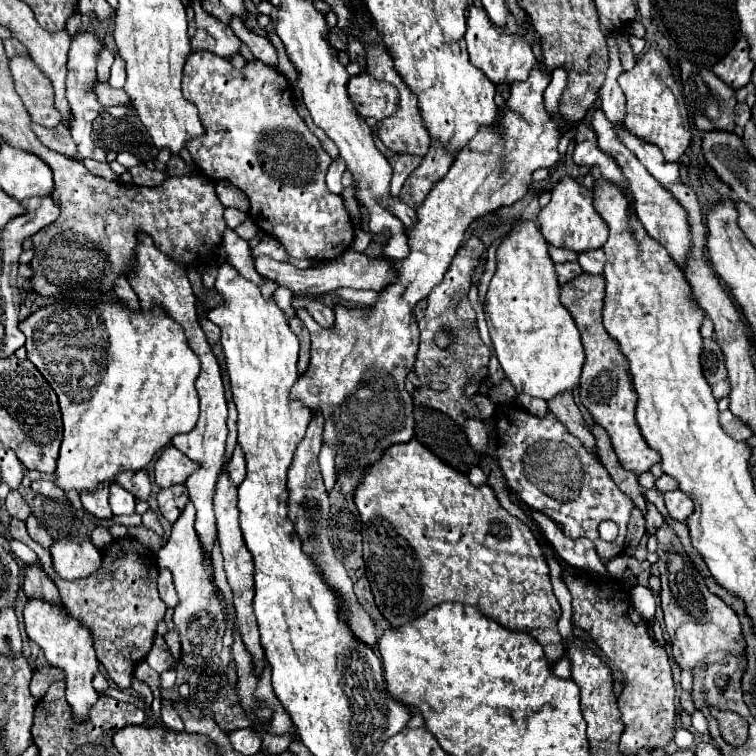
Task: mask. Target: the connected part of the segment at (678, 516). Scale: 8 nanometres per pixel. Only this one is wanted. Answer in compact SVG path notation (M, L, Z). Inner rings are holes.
M673 490L673 492L665 492L665 506L671 518L683 522L691 512L693 512L693 502L681 492L681 490Z

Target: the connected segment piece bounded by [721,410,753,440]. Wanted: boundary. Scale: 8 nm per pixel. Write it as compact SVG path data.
M729 410L721 412L721 426L727 426L727 430L733 434L733 438L745 438L747 440L747 438L753 436L751 428L741 418L731 414Z

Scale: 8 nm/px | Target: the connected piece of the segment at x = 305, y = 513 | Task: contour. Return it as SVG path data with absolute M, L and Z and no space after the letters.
M317 414L317 416L311 418L307 434L305 434L305 438L301 440L301 444L295 450L293 466L291 466L289 474L287 474L287 486L289 486L289 494L291 494L291 504L289 504L291 518L297 524L297 530L301 534L301 538L305 538L305 542L307 542L305 544L305 552L309 552L309 556L317 562L317 566L325 574L325 580L331 582L331 586L337 592L341 592L341 598L343 598L343 602L347 606L347 610L341 610L341 612L347 612L347 622L349 622L349 626L353 626L353 634L357 634L357 638L369 642L371 646L377 646L375 624L371 622L369 614L363 612L361 604L357 602L357 598L353 594L353 582L347 576L343 564L335 558L333 548L329 544L329 536L327 536L329 498L327 498L327 490L323 486L323 478L321 478L321 472L319 472L319 462L317 462L317 454L319 454L319 450L323 446L323 442L321 442L321 430L323 430L323 418L321 418L321 414Z

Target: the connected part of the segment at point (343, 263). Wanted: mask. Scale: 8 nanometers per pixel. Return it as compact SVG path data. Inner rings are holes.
M345 250L343 254L339 254L337 258L329 260L329 262L321 262L313 268L307 268L307 270L299 270L291 264L285 264L285 262L277 262L273 258L255 258L255 266L257 266L257 272L263 274L265 278L273 280L277 286L285 286L293 292L293 296L321 296L325 292L331 292L331 290L337 290L341 286L349 286L349 288L371 288L371 290L385 290L385 286L389 286L391 282L397 280L397 270L385 262L385 258L367 258L363 252L357 252L357 250ZM355 262L361 264L361 268L355 268Z

